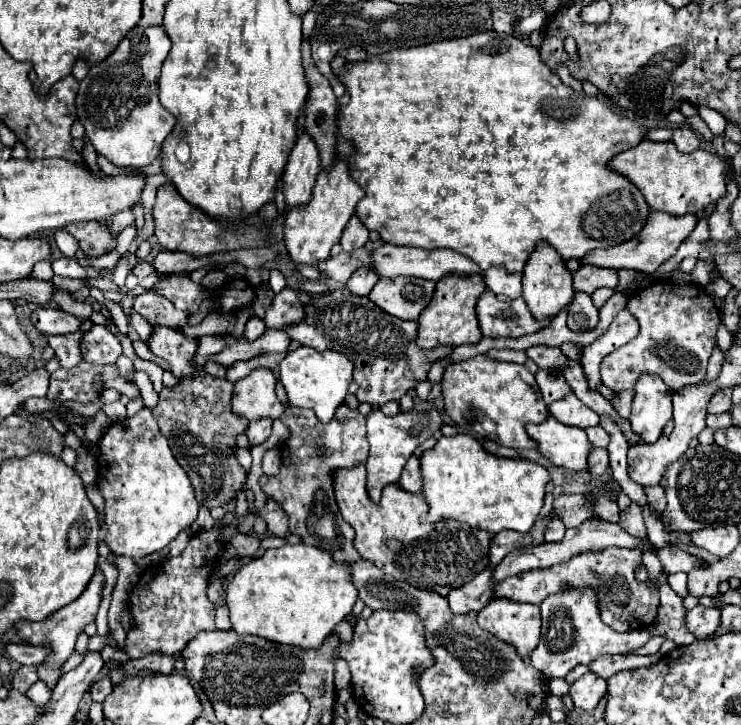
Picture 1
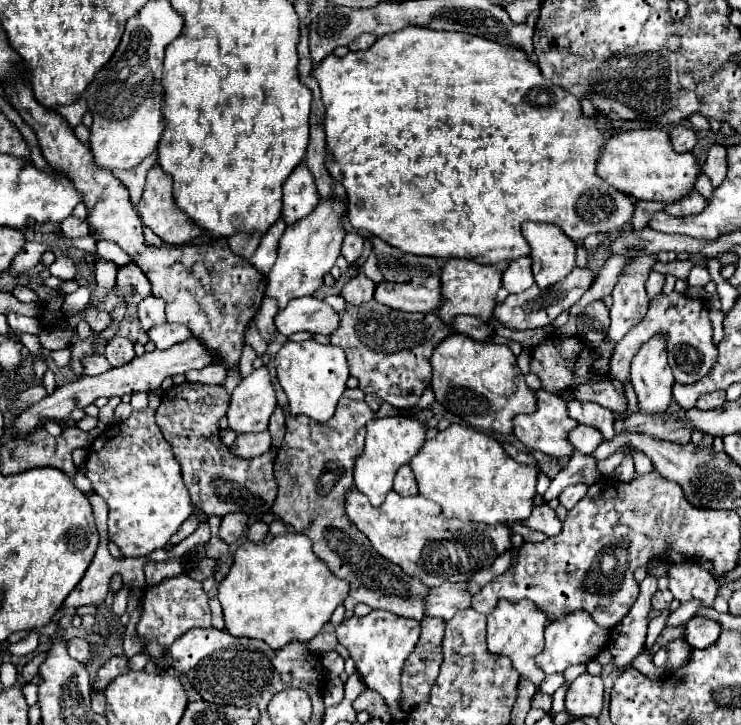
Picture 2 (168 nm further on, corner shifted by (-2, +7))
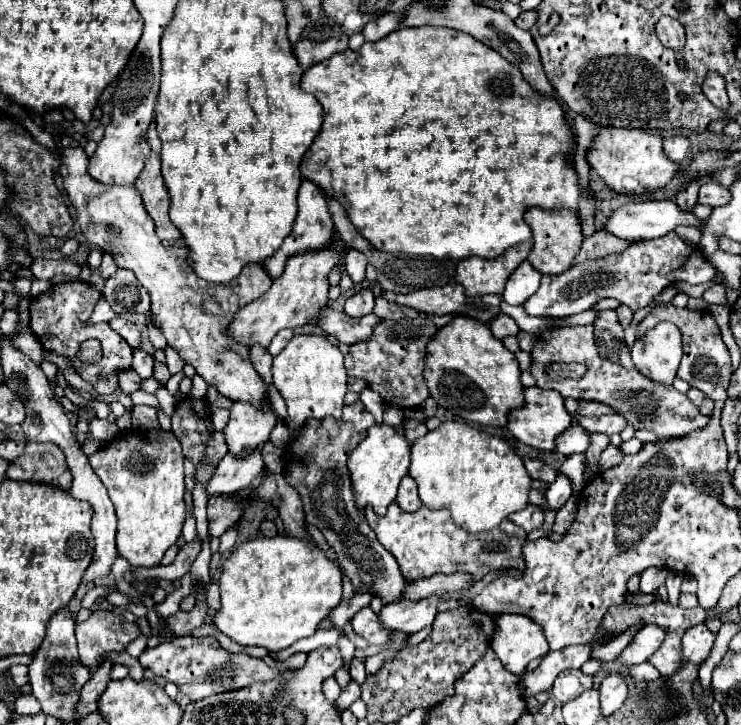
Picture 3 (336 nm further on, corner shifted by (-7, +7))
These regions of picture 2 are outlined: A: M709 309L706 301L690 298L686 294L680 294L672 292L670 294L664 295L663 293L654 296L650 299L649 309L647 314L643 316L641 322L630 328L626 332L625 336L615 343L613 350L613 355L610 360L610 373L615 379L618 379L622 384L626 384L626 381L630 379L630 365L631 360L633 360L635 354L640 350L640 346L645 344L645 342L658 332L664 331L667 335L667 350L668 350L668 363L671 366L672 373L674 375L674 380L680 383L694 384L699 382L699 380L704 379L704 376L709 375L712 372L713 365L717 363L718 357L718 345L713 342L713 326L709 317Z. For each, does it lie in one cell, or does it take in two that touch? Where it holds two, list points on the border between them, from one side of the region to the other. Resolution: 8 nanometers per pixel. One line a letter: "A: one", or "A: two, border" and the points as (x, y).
A: one

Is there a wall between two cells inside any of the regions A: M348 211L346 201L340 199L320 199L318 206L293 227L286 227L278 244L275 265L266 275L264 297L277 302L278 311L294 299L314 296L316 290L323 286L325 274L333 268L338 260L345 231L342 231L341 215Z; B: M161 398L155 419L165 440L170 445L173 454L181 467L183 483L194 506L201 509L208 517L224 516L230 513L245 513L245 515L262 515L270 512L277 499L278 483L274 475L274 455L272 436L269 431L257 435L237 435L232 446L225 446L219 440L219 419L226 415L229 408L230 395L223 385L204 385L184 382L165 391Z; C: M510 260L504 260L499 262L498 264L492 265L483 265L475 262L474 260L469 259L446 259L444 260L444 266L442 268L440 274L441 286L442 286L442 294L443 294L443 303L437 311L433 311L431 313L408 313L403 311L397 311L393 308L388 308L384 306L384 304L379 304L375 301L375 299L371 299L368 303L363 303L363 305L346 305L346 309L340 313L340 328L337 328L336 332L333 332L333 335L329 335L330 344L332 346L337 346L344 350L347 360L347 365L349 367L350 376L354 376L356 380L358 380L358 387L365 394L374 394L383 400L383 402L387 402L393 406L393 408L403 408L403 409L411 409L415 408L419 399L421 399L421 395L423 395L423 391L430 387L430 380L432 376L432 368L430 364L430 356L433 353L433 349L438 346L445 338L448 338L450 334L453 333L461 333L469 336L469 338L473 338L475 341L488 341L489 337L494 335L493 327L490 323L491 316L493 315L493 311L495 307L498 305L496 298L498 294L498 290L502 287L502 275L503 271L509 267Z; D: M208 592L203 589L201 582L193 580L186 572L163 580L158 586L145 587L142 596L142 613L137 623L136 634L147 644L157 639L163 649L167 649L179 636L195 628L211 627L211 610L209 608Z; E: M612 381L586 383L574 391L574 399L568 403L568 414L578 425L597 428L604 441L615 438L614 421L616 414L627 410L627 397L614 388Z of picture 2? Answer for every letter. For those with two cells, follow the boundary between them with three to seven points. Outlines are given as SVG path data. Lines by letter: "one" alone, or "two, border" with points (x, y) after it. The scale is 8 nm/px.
A: one
B: two, border (229, 447), (229, 452), (238, 458), (251, 458), (270, 450)
C: two, border (436, 311), (445, 321), (450, 321), (459, 314), (471, 314), (489, 323)
D: one
E: two, border (574, 399), (580, 402), (598, 403), (615, 414)

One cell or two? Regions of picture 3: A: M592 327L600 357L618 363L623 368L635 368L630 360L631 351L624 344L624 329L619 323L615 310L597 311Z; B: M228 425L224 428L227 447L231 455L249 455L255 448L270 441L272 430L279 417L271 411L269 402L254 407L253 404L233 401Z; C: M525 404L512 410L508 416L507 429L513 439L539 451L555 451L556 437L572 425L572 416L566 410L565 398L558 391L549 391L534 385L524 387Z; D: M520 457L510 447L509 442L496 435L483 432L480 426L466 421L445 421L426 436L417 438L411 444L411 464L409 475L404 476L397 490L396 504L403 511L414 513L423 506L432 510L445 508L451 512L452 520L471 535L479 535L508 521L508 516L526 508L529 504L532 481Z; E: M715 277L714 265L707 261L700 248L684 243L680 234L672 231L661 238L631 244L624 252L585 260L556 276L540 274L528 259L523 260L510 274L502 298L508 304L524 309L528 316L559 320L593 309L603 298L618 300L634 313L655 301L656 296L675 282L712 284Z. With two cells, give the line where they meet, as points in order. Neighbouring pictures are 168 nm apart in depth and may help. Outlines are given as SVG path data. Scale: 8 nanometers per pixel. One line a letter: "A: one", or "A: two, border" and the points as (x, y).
A: one
B: one
C: one
D: two, border (410, 475), (416, 484), (416, 491), (423, 505)
E: two, border (542, 274), (537, 289), (521, 307)

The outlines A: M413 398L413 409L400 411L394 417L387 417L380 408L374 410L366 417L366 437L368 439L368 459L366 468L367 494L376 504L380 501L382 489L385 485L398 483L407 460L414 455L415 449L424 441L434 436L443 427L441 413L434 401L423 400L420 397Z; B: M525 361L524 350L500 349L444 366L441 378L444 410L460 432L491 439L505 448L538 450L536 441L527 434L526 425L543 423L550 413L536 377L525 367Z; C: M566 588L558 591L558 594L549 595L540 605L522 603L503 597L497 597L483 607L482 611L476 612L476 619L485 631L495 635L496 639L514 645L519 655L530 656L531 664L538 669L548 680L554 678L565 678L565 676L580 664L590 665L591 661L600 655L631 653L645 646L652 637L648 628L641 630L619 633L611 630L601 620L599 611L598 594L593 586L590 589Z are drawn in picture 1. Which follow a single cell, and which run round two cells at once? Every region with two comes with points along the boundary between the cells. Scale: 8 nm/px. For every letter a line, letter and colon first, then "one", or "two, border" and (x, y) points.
A: one
B: two, border (485, 354), (496, 360), (523, 364)
C: two, border (540, 605), (541, 623), (539, 640), (530, 655)

